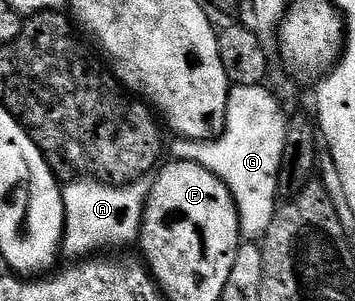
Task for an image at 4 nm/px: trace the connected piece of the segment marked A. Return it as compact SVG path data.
M90 178L68 181L62 187L65 218L62 253L70 258L85 258L106 251L105 248L136 243L151 187L152 183L145 178L122 184Z

